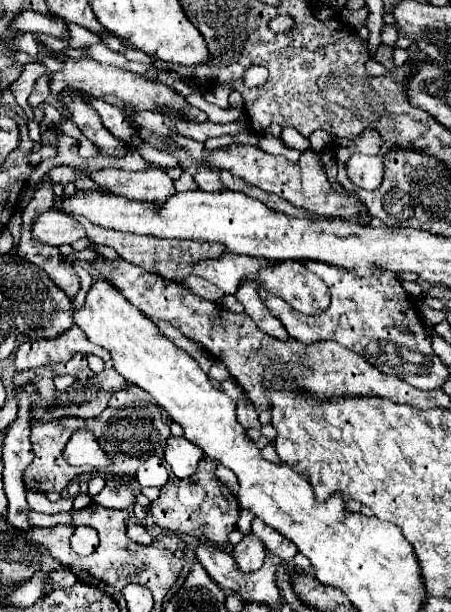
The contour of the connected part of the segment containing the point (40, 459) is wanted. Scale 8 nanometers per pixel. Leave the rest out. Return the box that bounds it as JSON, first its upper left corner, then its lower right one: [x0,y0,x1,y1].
[24,418,88,492]

